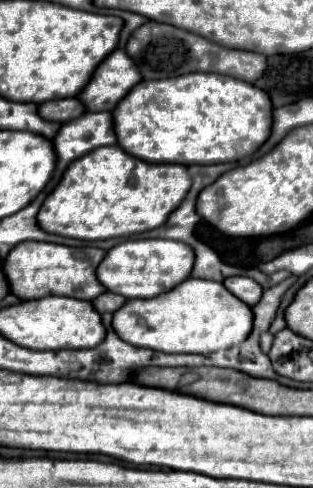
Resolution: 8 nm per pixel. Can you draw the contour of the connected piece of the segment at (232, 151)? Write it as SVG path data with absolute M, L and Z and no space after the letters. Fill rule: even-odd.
M187 73L159 81L141 81L121 99L113 111L113 121L119 147L133 157L149 163L207 165L235 161L239 155L251 155L257 147L261 147L271 135L273 105L263 89L241 79L217 73Z

